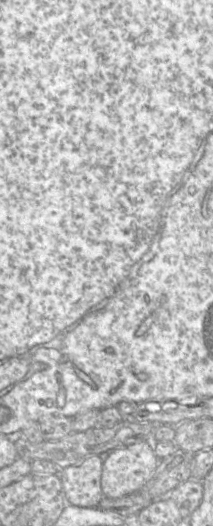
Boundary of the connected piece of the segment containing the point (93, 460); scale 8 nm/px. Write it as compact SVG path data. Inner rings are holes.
M91 456L59 470L67 504L97 507L104 498L101 488L103 459Z

